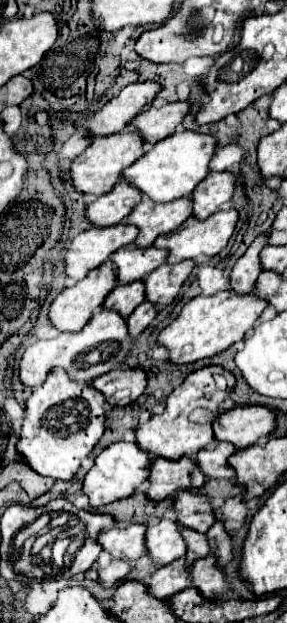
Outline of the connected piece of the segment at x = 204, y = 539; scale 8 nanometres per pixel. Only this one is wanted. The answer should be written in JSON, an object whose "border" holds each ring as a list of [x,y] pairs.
{"border":[[[189,529],[189,533],[185,533],[185,541],[189,541],[187,563],[195,563],[195,559],[201,559],[205,555],[211,555],[207,533],[199,533],[199,531]]]}

